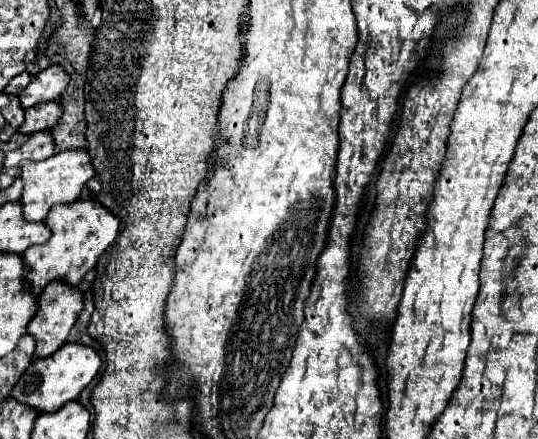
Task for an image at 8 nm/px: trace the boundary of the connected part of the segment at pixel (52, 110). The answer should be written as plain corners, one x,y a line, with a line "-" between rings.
46,101
40,105
28,107
24,125
20,127
20,133
32,135
36,131
48,131
58,123
62,113
64,113
64,109
62,109
60,101

